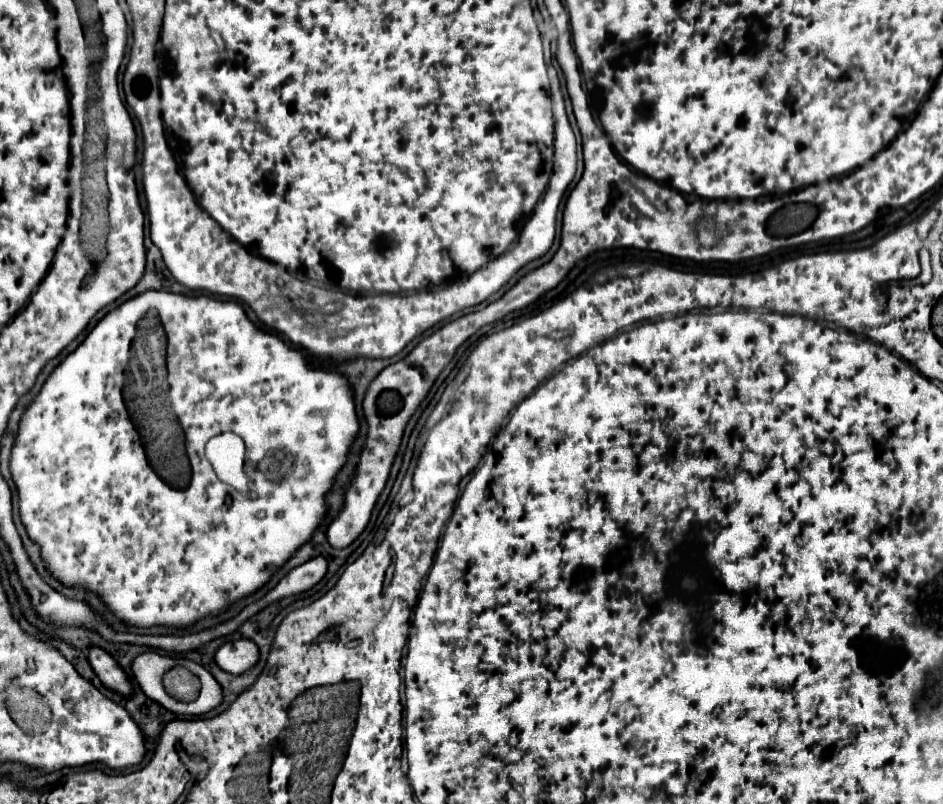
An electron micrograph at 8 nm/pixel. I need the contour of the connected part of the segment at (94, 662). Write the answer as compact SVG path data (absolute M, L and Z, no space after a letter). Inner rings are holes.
M90 646L88 660L90 660L90 666L94 668L94 672L98 674L98 678L102 680L102 684L106 688L116 690L124 696L128 696L132 692L132 686L124 674L124 670L118 666L118 662L106 650L102 650L98 646Z

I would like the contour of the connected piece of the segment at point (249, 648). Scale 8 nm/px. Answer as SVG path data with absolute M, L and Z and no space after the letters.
M248 638L226 642L216 650L214 660L224 672L242 674L258 662L258 646Z

